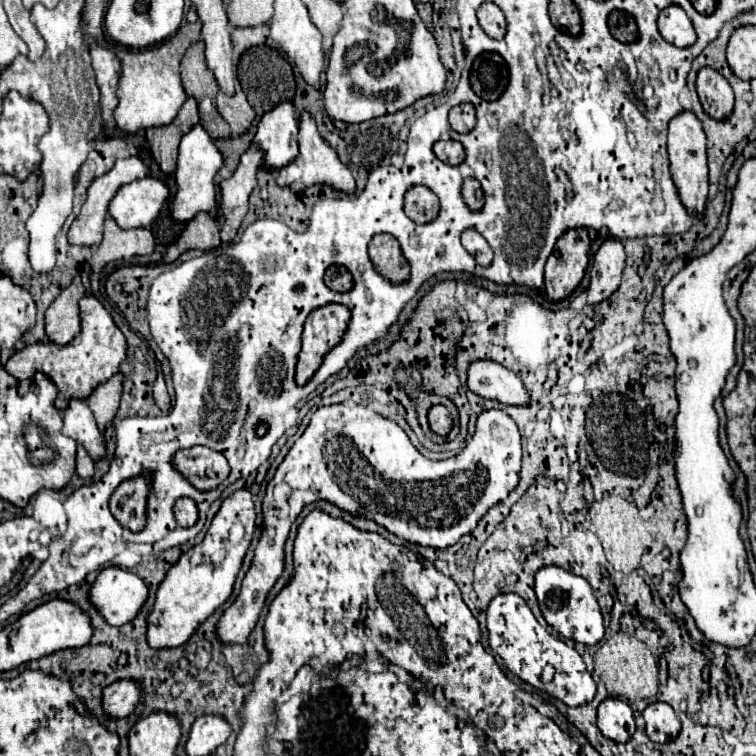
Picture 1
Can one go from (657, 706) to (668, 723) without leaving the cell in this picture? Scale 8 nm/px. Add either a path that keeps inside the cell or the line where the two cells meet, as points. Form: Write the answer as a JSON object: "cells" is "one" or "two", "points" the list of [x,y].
{"cells":"one","points":[[667,714]]}

